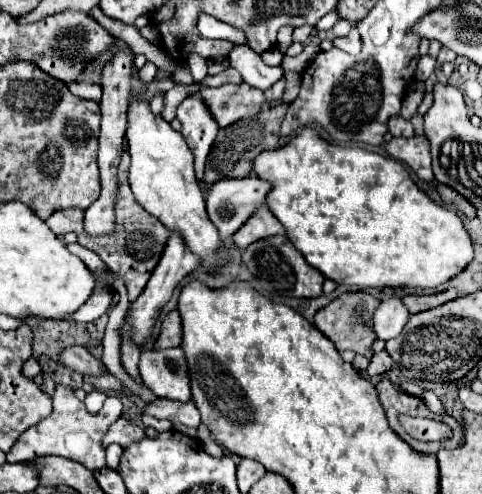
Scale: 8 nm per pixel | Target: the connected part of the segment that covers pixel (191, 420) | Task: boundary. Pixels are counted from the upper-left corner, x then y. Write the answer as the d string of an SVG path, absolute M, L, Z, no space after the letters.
M159 398L159 404L145 404L143 414L165 418L171 422L181 422L185 426L197 428L199 426L199 410L195 402L173 402L169 398Z

